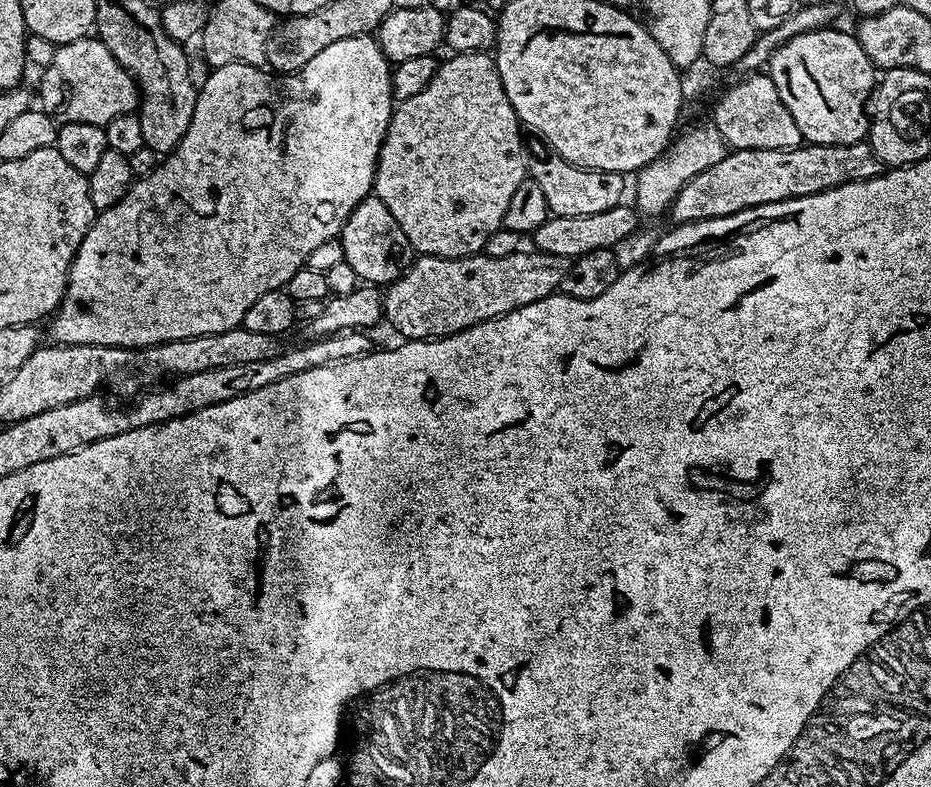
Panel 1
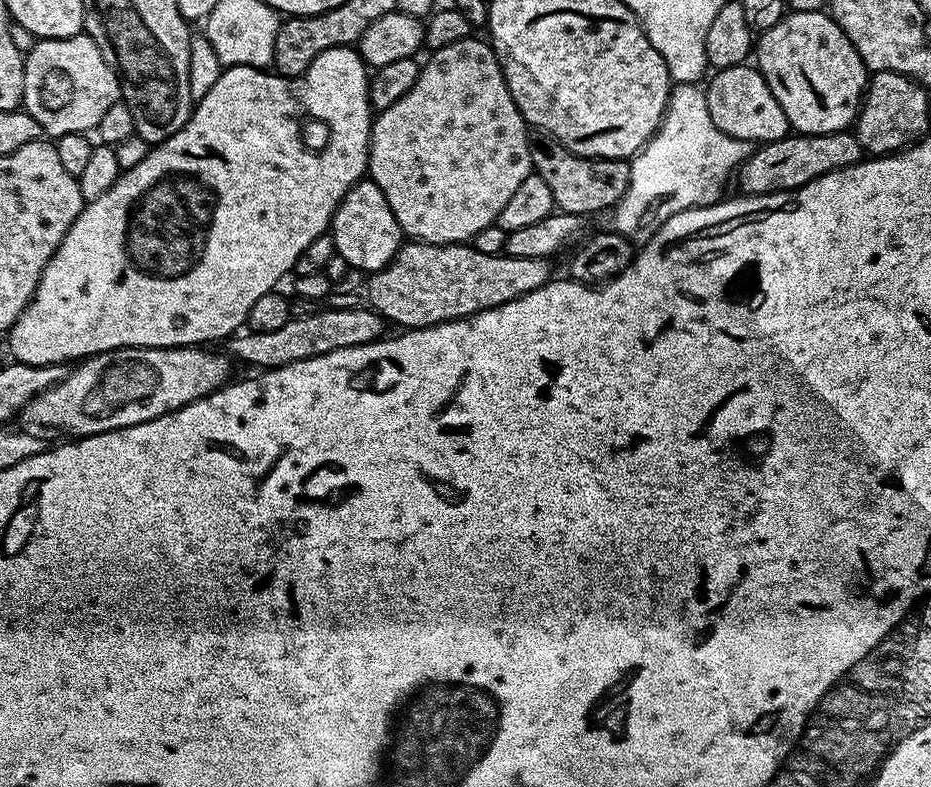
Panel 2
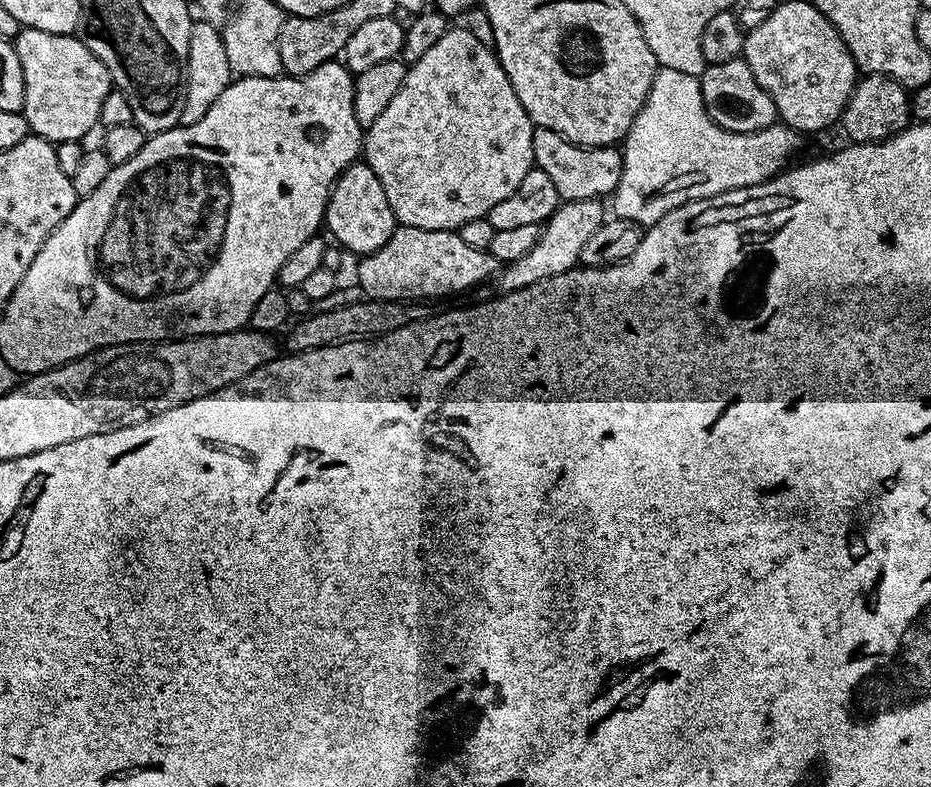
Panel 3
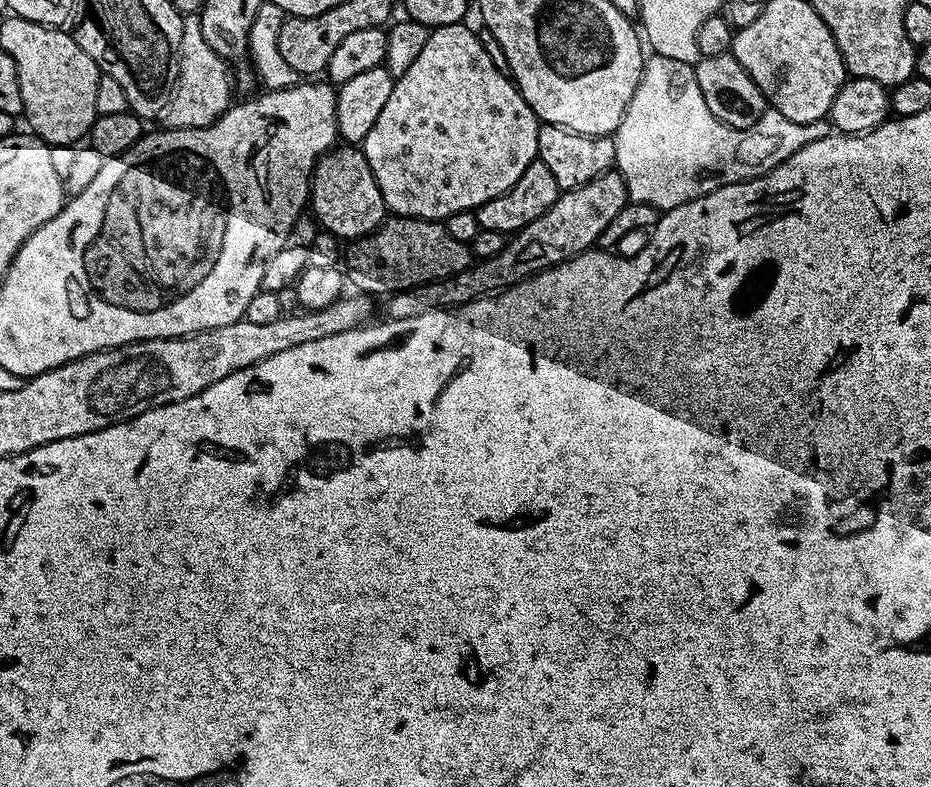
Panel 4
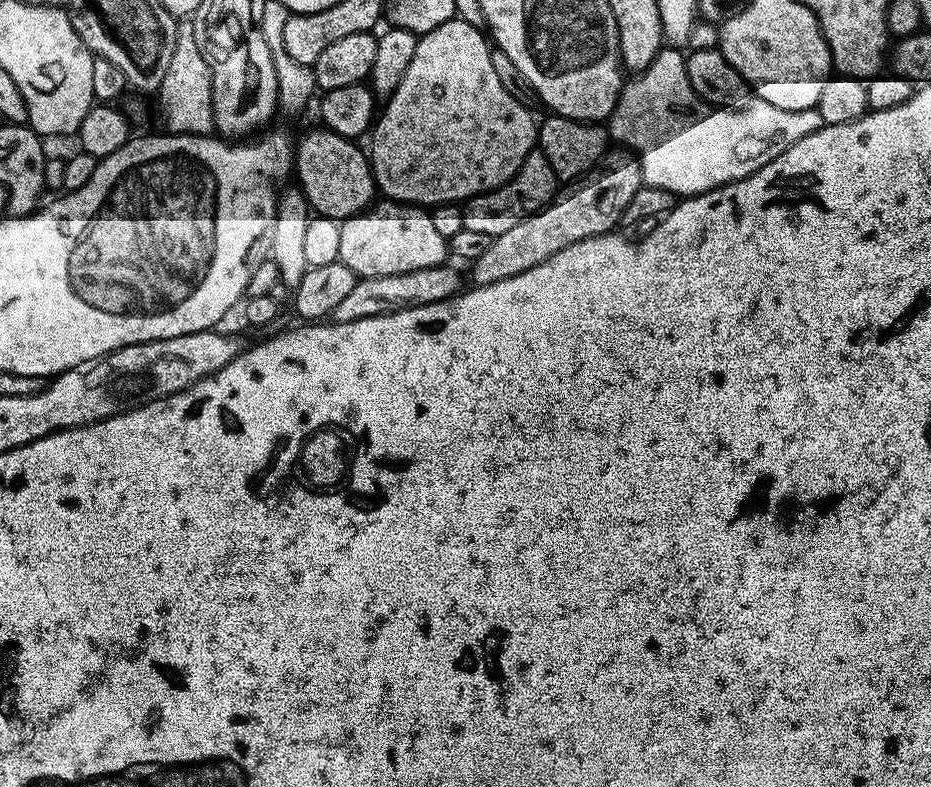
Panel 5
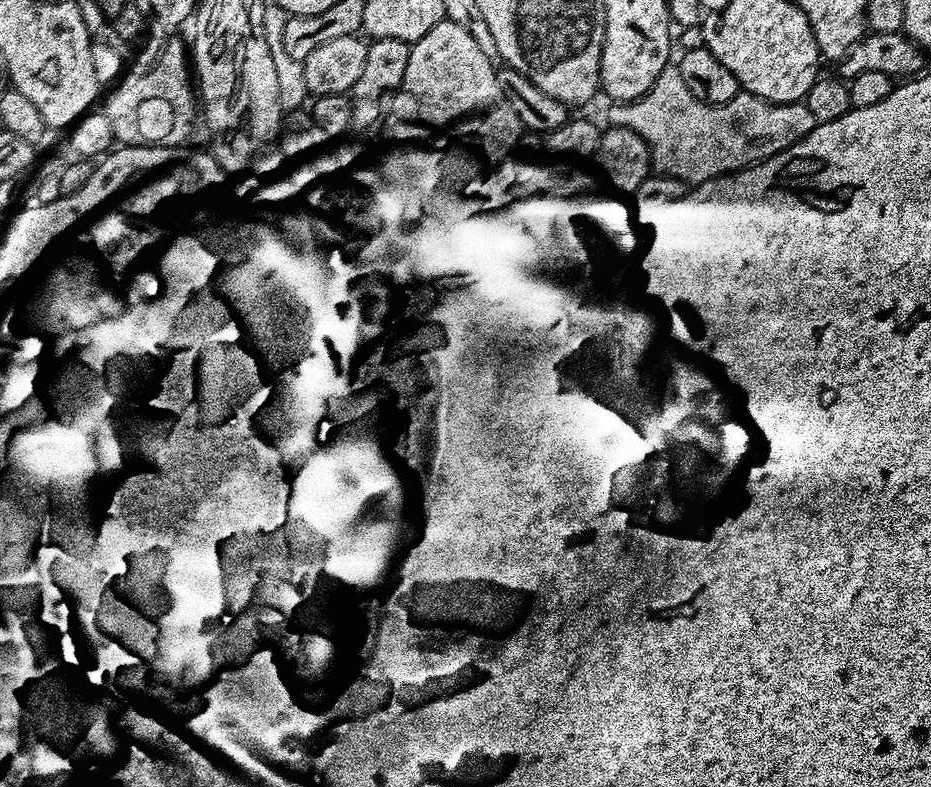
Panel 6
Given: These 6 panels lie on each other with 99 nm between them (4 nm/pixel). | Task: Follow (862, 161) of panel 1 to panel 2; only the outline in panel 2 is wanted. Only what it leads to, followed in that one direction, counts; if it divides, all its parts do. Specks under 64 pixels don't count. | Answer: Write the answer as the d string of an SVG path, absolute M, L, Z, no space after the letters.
M851 131L830 134L789 134L781 140L759 145L740 165L734 180L740 183L739 191L745 196L761 196L771 192L794 192L822 174L857 164L862 149Z

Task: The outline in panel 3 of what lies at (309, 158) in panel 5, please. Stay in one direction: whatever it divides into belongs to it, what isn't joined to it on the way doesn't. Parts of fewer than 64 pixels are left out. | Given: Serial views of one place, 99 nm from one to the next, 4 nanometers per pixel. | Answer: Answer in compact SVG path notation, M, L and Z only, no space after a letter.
M366 162L352 164L340 173L328 202L324 205L324 224L326 232L333 236L335 243L345 253L356 252L357 257L369 256L374 250L386 246L392 233L396 231L396 215L390 210L390 202L386 202L386 190L382 190L382 182L378 182L378 174L370 170Z

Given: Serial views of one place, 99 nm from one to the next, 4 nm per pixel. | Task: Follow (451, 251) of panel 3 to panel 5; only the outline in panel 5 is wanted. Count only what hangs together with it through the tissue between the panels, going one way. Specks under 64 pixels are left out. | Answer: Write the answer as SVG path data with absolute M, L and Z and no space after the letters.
M384 198L379 202L365 208L357 216L347 216L340 221L342 234L338 238L338 260L350 266L356 277L386 278L386 274L410 274L414 270L434 268L449 259L450 241L438 234L431 211L415 204L401 204L399 200Z

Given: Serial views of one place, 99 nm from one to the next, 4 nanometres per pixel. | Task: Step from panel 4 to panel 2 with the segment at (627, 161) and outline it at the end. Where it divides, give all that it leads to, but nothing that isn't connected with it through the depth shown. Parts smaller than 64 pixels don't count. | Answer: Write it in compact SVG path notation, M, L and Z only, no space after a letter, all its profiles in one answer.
M677 84L668 97L668 111L664 120L656 130L651 141L640 149L639 153L631 157L630 186L626 194L616 203L615 227L620 235L627 236L629 241L643 241L656 233L657 228L664 224L674 214L687 208L715 204L721 199L720 191L724 183L739 169L754 150L753 145L746 140L736 140L727 136L718 126L714 126L714 118L710 118L710 110L706 106L704 88L695 84Z

